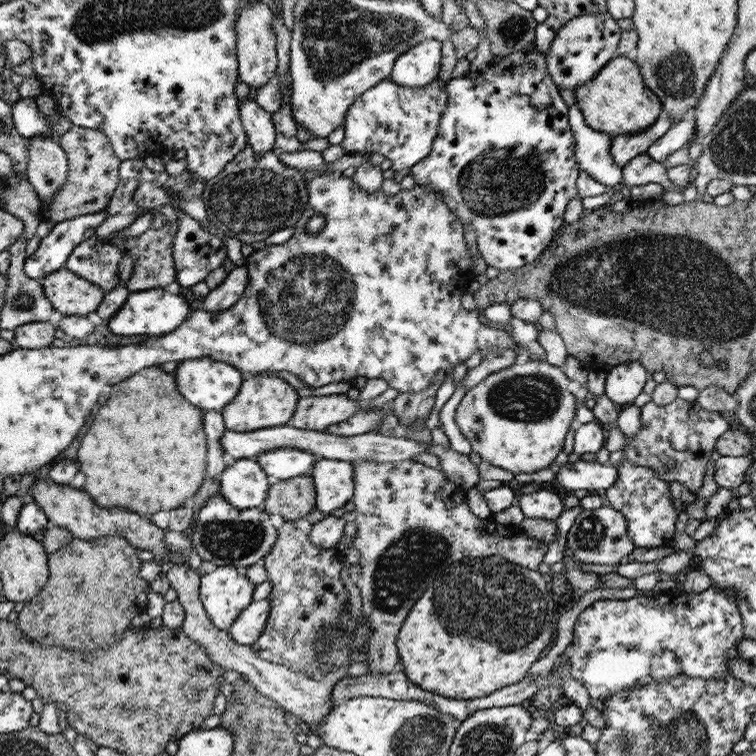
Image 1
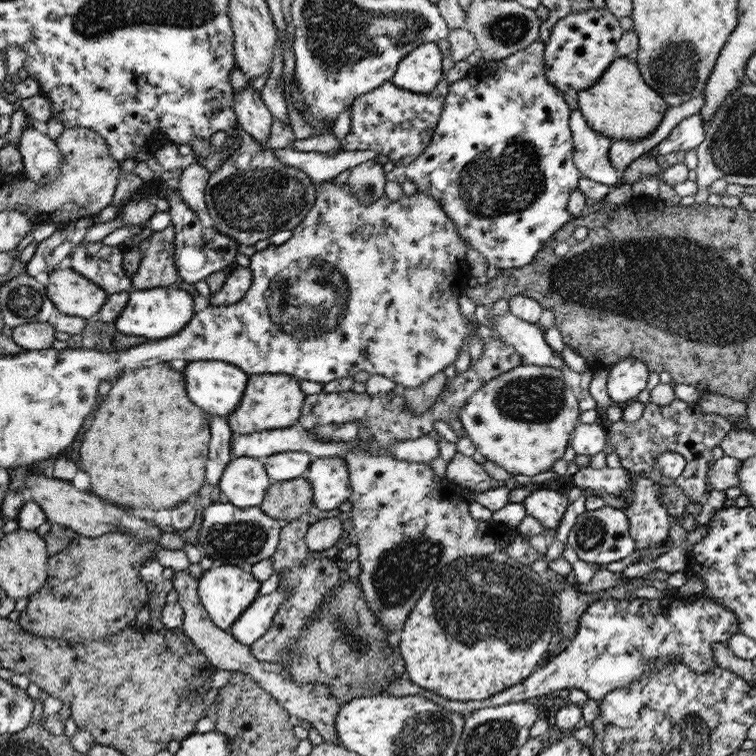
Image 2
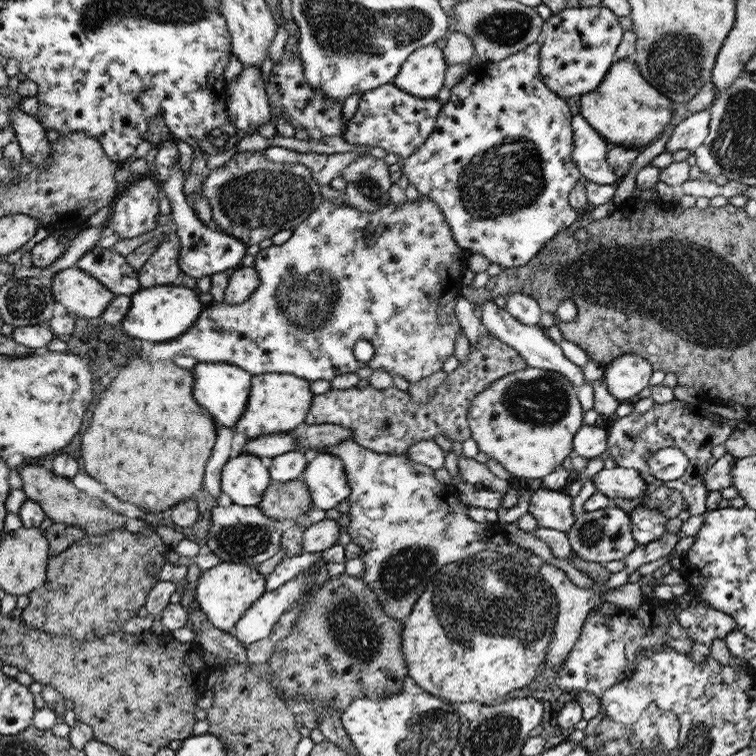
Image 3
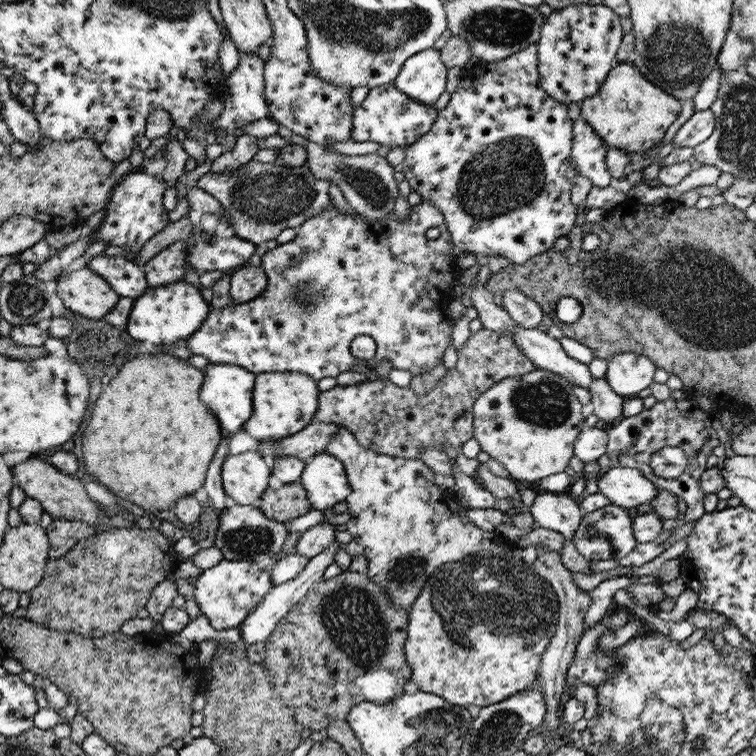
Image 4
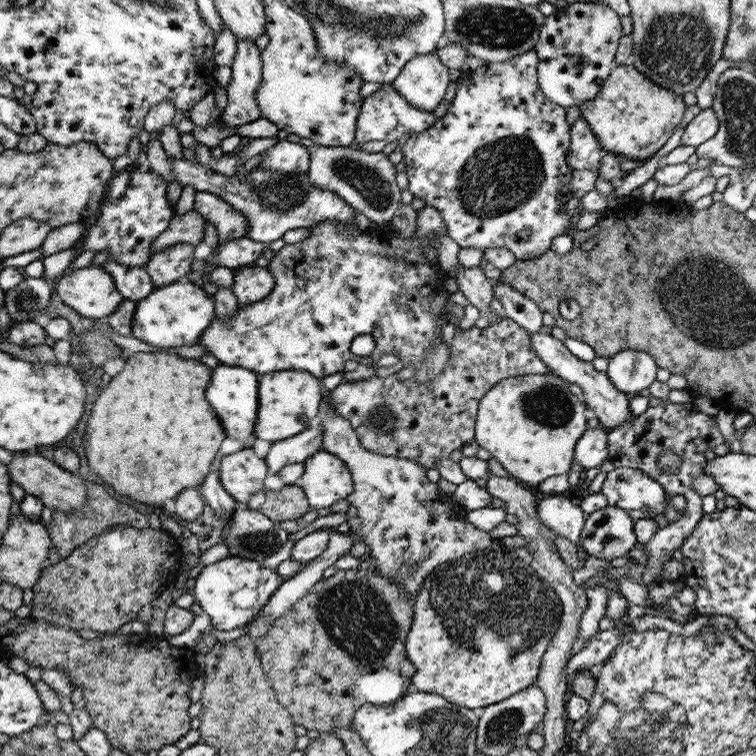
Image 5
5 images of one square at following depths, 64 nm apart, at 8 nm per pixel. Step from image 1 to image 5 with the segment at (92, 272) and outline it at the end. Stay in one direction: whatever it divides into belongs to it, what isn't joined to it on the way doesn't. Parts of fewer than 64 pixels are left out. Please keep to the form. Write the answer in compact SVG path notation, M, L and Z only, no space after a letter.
M109 259L100 265L100 267L104 267L112 275L116 288L123 293L124 298L128 298L134 302L144 300L156 288L146 269L136 268L136 266L128 268L124 264L118 264L118 262Z

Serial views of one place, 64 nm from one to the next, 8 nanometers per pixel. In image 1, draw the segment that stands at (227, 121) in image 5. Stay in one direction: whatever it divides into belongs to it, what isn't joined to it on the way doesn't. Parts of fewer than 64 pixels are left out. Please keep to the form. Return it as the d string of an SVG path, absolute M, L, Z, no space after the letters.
M250 97L239 101L238 105L248 144L252 145L252 149L258 154L274 150L276 132L271 114L261 108L256 99Z

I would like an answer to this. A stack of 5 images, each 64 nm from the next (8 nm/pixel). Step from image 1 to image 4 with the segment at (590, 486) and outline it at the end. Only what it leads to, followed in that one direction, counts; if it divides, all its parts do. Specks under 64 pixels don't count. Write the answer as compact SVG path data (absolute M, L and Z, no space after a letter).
M612 467L604 471L604 474L598 478L597 485L599 491L610 499L612 505L628 509L646 509L649 502L656 498L660 488L644 477L644 473L637 468L630 467Z

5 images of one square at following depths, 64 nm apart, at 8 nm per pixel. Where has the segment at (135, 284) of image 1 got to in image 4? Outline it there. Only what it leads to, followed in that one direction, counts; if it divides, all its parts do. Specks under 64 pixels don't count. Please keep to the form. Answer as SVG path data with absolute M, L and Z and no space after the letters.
M176 240L155 254L142 269L149 288L165 286L180 281L186 272L186 242Z

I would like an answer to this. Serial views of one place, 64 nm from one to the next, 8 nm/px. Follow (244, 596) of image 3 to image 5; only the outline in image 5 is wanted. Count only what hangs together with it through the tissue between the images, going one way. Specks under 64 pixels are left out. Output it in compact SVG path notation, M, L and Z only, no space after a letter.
M229 556L202 568L195 578L193 595L203 612L210 617L212 627L234 630L248 625L287 579L268 567L262 567L258 561Z

